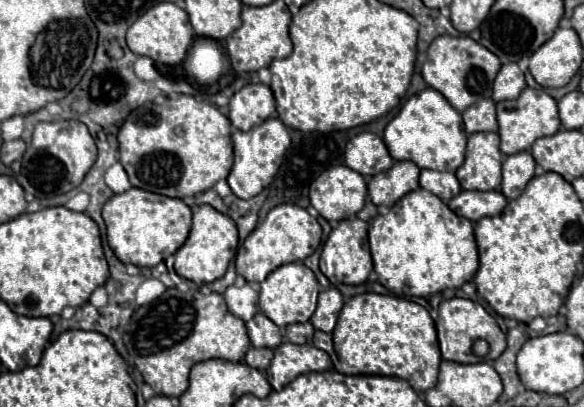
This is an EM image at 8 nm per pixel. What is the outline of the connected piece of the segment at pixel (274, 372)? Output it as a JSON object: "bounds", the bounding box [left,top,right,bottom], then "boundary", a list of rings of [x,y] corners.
{"bounds":[267,343,331,391],"boundary":[[[281,343],[275,349],[271,367],[267,369],[267,379],[273,390],[280,391],[297,375],[311,371],[327,371],[327,369],[331,369],[331,359],[325,351],[313,345]]]}

